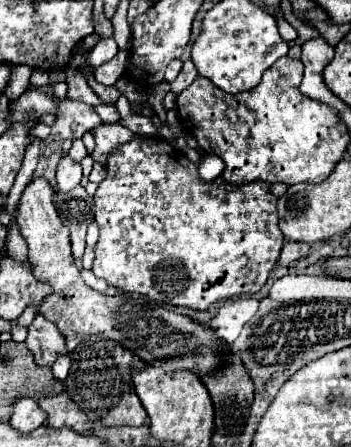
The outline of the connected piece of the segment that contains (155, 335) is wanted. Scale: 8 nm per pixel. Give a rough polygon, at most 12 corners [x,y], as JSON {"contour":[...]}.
{"contour":[[35,177],[17,225],[39,313],[67,349],[103,335],[167,373],[221,371],[207,323],[81,281],[53,185]]}

